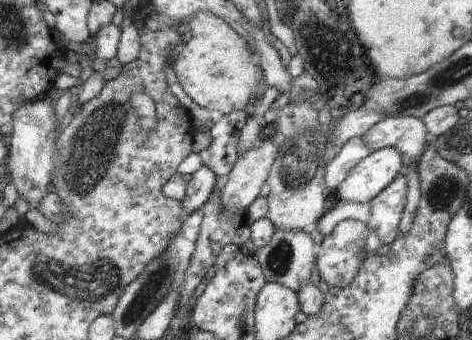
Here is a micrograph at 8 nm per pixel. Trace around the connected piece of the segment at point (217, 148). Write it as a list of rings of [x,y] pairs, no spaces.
[[[238,110],[229,115],[216,116],[216,122],[209,130],[212,142],[207,149],[210,156],[205,165],[217,175],[232,172],[239,156],[240,132],[246,126],[249,115],[246,110]]]

